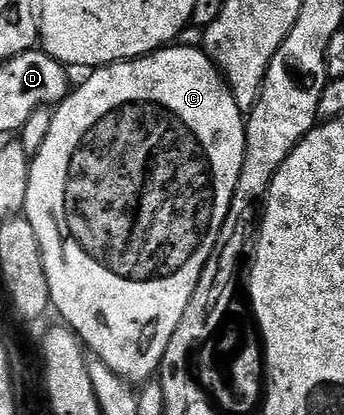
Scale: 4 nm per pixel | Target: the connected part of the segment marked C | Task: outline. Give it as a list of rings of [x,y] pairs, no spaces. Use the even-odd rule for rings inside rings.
[[[174,43],[169,47],[159,49],[157,53],[147,53],[146,56],[135,57],[132,61],[116,61],[113,65],[103,65],[95,68],[91,73],[94,74],[79,89],[77,86],[73,91],[67,93],[66,98],[63,101],[59,101],[54,109],[54,118],[52,119],[52,127],[48,130],[48,139],[44,139],[40,151],[33,154],[30,163],[28,199],[26,200],[24,216],[26,220],[32,223],[32,227],[36,231],[36,239],[40,243],[42,262],[44,263],[44,271],[46,272],[48,287],[50,288],[51,306],[55,310],[58,308],[59,315],[66,320],[63,322],[78,334],[78,340],[82,342],[83,346],[89,352],[100,355],[100,359],[104,359],[104,363],[108,363],[108,367],[112,367],[112,371],[116,371],[116,375],[120,375],[131,383],[145,383],[157,374],[160,363],[164,359],[164,351],[168,351],[168,339],[172,339],[172,331],[176,331],[176,323],[180,323],[180,319],[184,315],[184,307],[188,307],[188,299],[192,299],[192,291],[196,291],[196,283],[200,283],[200,275],[204,271],[204,263],[208,263],[208,255],[212,255],[214,245],[218,242],[220,227],[228,215],[230,204],[232,203],[232,195],[236,191],[236,183],[240,179],[240,167],[244,167],[246,117],[240,111],[240,107],[236,107],[236,99],[232,95],[230,86],[226,84],[222,70],[218,68],[213,58],[202,47],[193,49],[192,47],[180,47]]]

